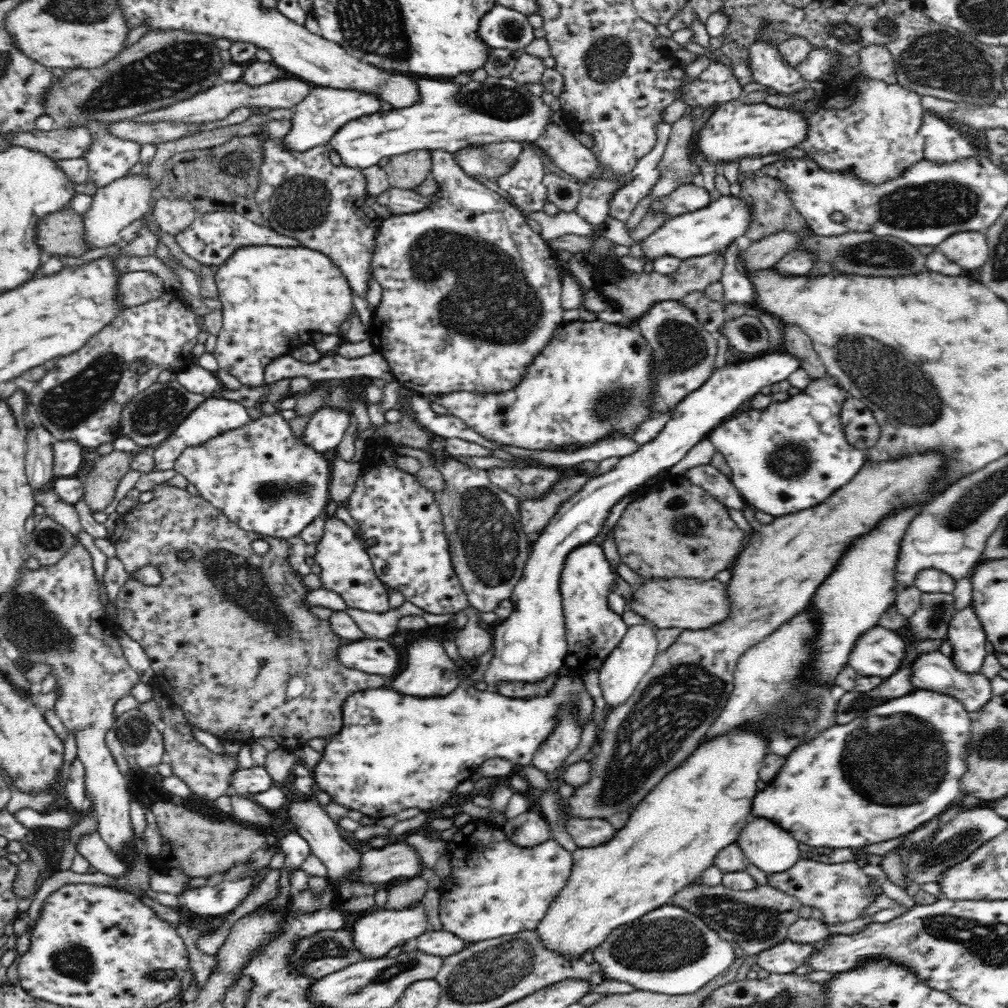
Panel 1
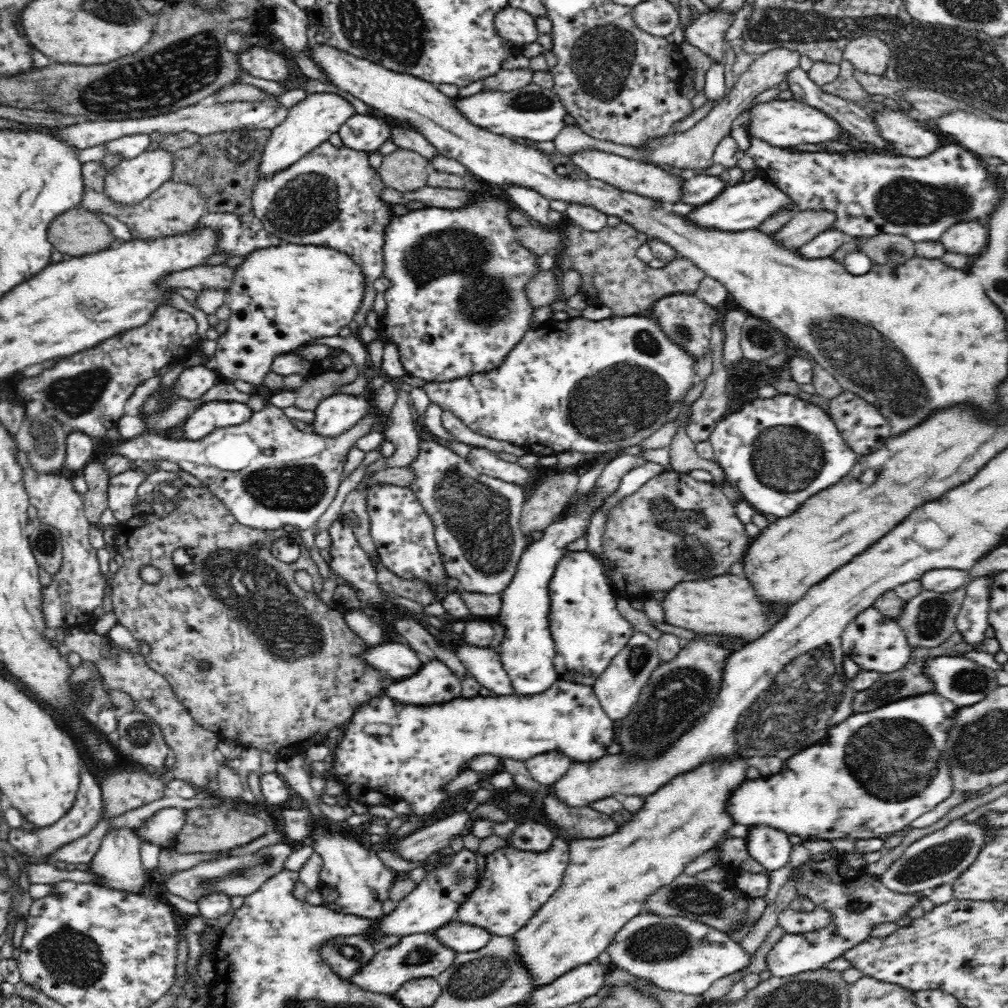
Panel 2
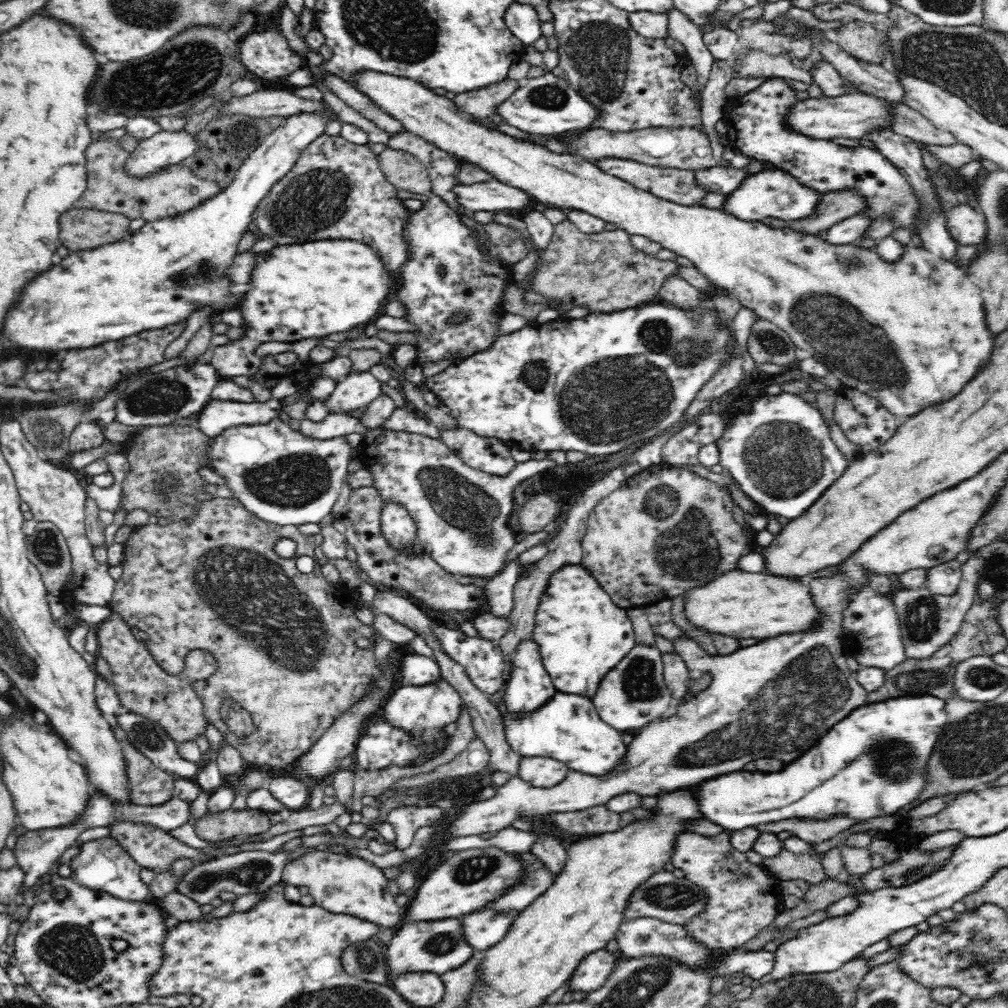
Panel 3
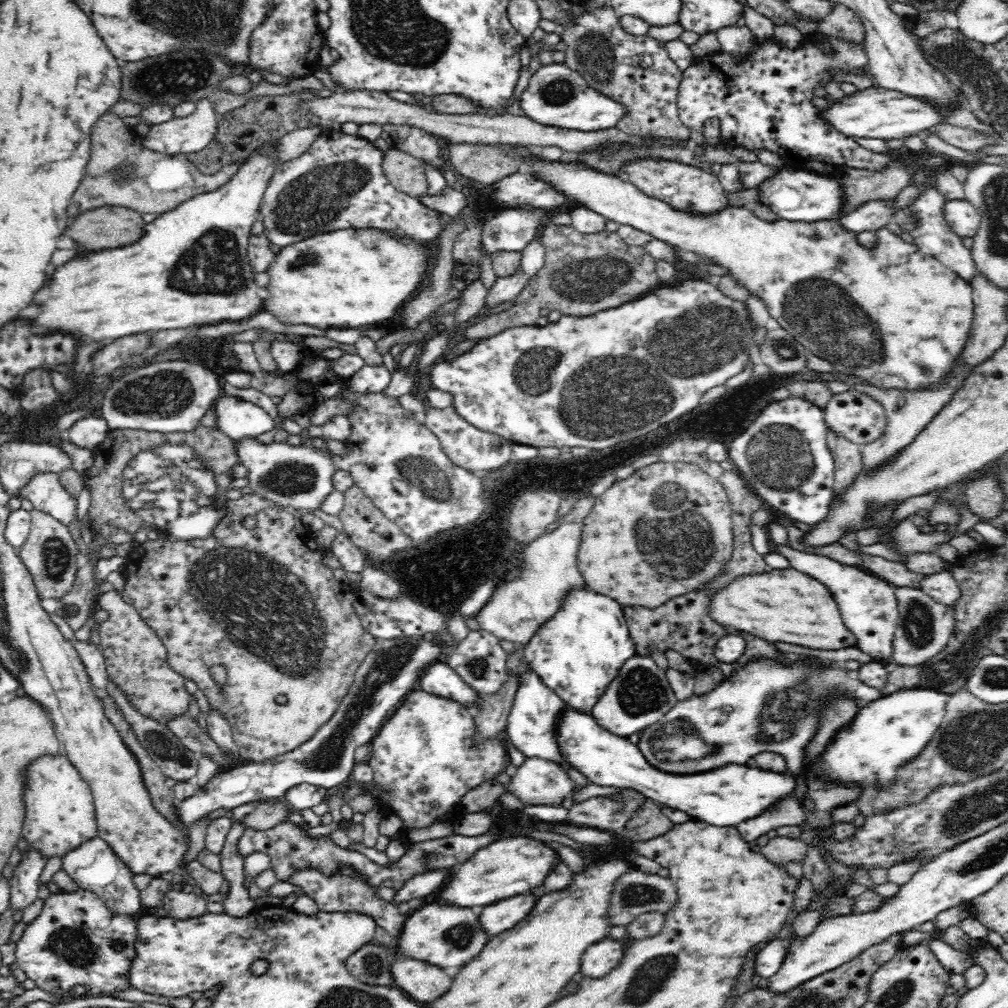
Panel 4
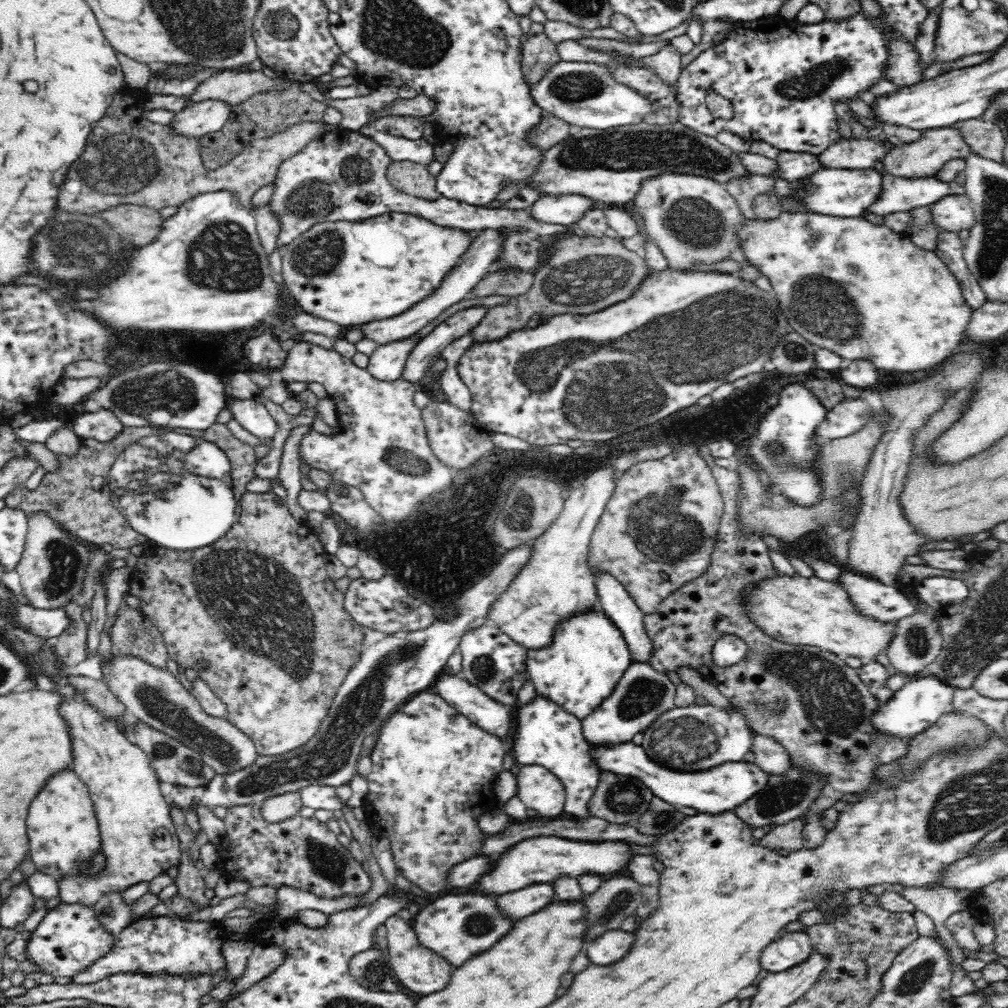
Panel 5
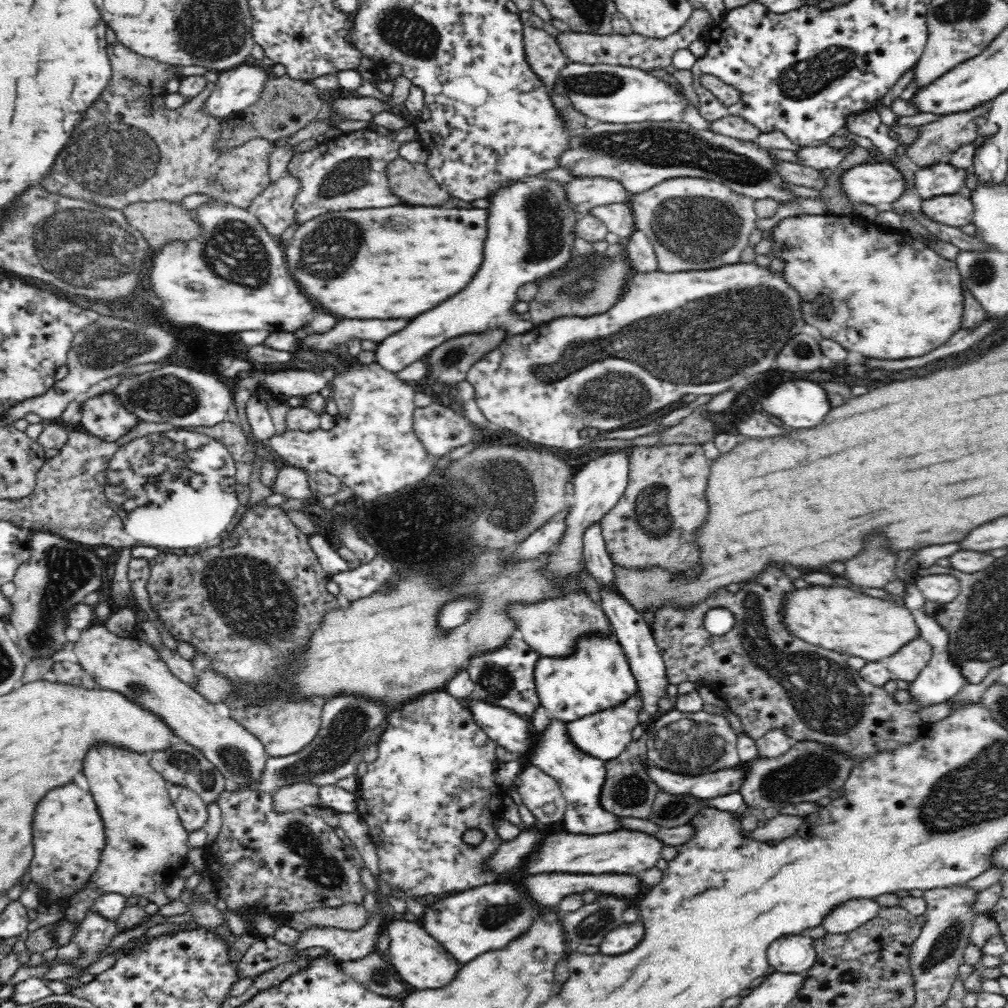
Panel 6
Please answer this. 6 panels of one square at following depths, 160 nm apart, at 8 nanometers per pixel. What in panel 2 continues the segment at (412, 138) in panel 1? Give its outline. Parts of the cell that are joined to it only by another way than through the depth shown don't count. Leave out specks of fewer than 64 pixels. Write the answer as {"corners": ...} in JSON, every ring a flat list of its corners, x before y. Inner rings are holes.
{"corners":[[534,82,510,92,484,88,468,97,458,95,452,98,452,103,466,117,466,121,511,140,528,140,534,143,554,141,565,126,566,109,560,97,554,93,553,89,542,88],[356,113,345,123,342,123,337,133,347,148,366,154,374,154,387,141,394,142,393,130,398,127,417,131,405,120,382,116,374,118,370,114,362,115]]}

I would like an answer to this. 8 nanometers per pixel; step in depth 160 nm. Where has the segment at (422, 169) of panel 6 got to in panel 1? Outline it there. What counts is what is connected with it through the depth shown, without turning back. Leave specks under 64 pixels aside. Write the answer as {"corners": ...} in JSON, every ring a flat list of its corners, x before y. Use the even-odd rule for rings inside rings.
{"corners":[[424,150,392,157,384,170,391,187,412,189,430,177,431,168,432,154]]}

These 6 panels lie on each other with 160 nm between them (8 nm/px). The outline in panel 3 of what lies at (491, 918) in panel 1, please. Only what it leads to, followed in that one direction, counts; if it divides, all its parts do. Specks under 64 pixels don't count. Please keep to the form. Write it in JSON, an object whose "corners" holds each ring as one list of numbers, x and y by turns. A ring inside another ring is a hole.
{"corners":[[526,851,524,853,514,853,522,854,522,860,516,860,518,863,524,862,526,868,524,874,518,878,518,882,514,882,505,894,498,899,490,902,488,905,484,906,484,909,490,909,490,911,498,911,498,913,512,913,514,916,518,916,525,908,528,908,532,902,535,902,539,897,542,897,542,894,545,894,546,890,549,889,549,886,553,884,555,876,552,876,550,870,546,870,546,866,542,860,538,860,534,853,531,851]]}

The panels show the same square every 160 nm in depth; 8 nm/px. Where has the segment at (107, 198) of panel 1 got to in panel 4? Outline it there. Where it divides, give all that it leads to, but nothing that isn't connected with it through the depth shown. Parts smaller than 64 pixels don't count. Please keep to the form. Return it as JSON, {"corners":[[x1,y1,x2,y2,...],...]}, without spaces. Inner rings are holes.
{"corners":[[202,99,197,102,192,115,174,117,168,122,150,126,141,143,145,148,165,156,199,152,214,142,219,120,210,101]]}

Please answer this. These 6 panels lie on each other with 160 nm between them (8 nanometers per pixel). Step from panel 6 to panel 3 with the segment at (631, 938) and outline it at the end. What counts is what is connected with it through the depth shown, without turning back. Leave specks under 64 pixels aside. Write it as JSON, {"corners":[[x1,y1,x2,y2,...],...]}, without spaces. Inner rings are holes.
{"corners":[[606,949,586,955,577,965,577,969,571,974,568,981,568,990,582,991,587,994,602,988,602,985,608,980,610,974,616,967,616,958]]}

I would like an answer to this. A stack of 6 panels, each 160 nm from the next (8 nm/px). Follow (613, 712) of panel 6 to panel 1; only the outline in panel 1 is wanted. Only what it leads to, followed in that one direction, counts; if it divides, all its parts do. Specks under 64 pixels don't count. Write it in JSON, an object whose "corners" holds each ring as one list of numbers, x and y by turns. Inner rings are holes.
{"corners":[[648,622,644,625,630,626,618,647,610,652,610,655,602,664,599,669,600,687,608,707,618,706,618,704,626,702,635,692,644,675,652,669,656,656,660,652,656,631,656,628]]}

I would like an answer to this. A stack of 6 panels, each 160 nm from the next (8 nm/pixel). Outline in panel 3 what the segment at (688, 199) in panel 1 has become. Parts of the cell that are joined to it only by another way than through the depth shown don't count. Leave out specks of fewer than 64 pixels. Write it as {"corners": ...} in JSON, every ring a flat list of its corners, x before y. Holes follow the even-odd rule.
{"corners":[[720,164,708,170,696,170,693,172,696,178,696,183,706,191,716,192,724,196,736,190,742,183,744,178,747,178,744,170,736,170,736,168,721,166]]}

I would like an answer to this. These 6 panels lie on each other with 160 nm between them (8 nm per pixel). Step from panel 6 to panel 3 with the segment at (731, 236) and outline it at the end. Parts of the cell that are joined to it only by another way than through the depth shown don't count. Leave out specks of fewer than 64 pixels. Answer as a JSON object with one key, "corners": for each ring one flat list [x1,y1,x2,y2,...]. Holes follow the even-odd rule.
{"corners":[[602,158,596,161,590,161,601,172,610,174,630,185,652,193,657,198,662,198,668,202,682,206,700,205,706,191,696,183,696,178,690,170,675,170,674,168,665,168,658,166,646,166,636,161,622,158]]}

